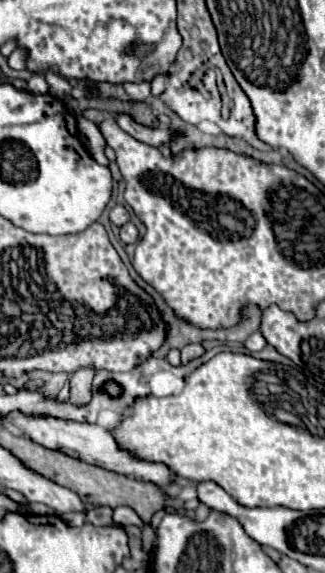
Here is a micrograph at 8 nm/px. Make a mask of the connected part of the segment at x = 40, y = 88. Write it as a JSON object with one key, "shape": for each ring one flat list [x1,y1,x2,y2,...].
{"shape":[[34,73,31,80,28,82,27,90,34,94,46,94,47,93,47,83,45,83,45,78,41,73]]}

